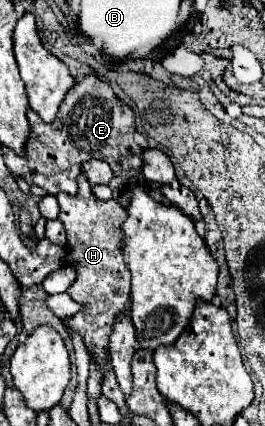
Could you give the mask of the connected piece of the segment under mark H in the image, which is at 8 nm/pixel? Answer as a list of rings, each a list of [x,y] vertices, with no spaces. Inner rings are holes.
[[[79,175],[79,191],[75,195],[61,193],[57,195],[57,201],[61,207],[59,221],[65,225],[67,231],[65,267],[73,267],[77,273],[75,281],[67,289],[67,295],[77,303],[87,305],[87,311],[79,311],[67,317],[65,327],[67,331],[79,333],[83,337],[83,343],[87,345],[87,351],[93,357],[97,369],[105,373],[105,367],[111,361],[109,337],[115,327],[115,319],[119,319],[119,311],[127,311],[129,307],[131,275],[119,251],[121,223],[125,221],[127,211],[115,199],[97,199],[83,175]]]

